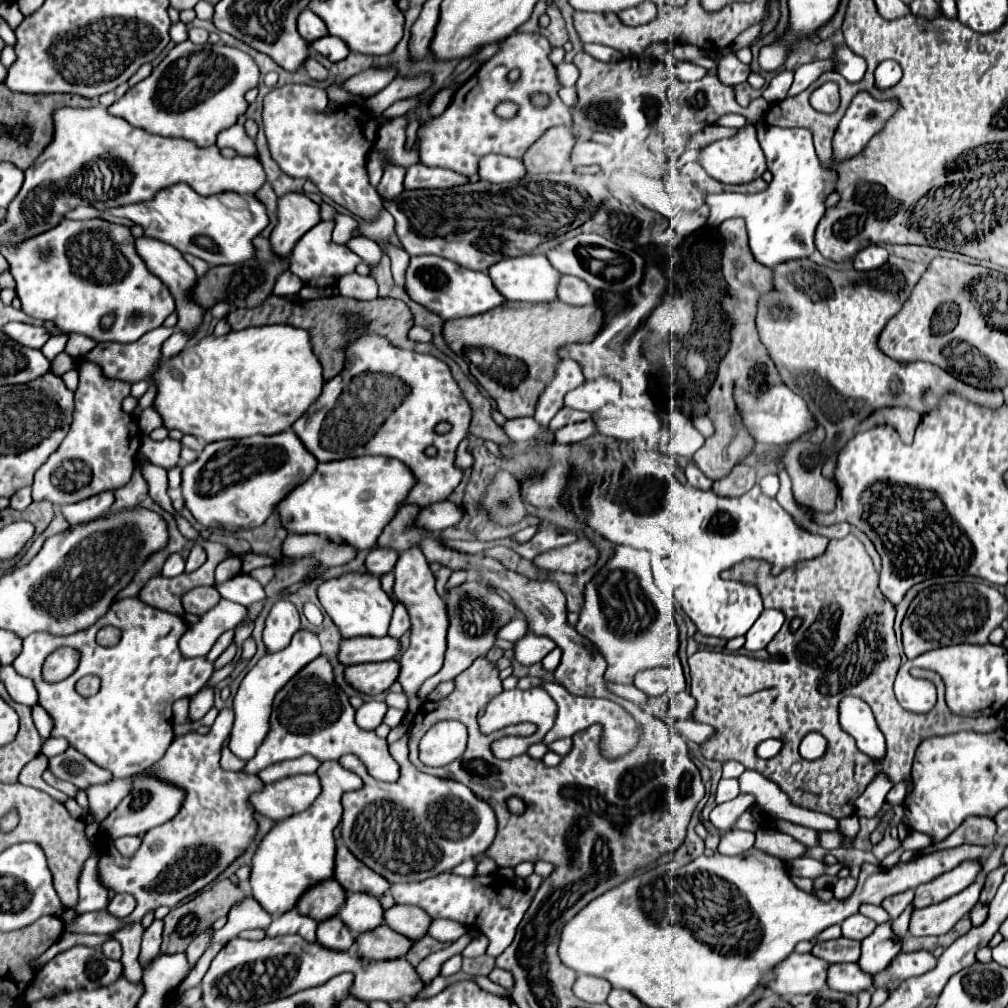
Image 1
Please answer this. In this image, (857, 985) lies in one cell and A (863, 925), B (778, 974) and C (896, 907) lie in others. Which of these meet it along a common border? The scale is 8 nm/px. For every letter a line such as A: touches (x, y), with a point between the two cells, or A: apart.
A: apart
B: touches (827, 976)
C: apart

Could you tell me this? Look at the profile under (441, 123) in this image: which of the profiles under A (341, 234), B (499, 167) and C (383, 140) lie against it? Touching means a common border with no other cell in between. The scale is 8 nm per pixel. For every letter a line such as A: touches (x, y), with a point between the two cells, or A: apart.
A: apart
B: touches (495, 153)
C: touches (418, 152)

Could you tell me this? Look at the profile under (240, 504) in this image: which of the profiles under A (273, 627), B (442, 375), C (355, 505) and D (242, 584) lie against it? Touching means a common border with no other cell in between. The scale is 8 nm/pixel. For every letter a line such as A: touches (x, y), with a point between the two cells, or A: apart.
A: apart
B: touches (305, 447)
C: touches (296, 487)
D: apart

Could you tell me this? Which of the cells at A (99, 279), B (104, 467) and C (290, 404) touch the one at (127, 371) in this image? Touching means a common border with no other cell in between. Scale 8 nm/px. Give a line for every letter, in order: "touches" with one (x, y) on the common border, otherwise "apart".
A: touches (132, 341)
B: touches (103, 373)
C: touches (157, 370)

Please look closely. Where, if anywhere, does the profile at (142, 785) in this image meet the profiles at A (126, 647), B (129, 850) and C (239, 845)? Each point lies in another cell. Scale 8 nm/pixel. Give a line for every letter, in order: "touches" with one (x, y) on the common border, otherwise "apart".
A: touches (137, 773)
B: touches (123, 836)
C: touches (182, 803)

